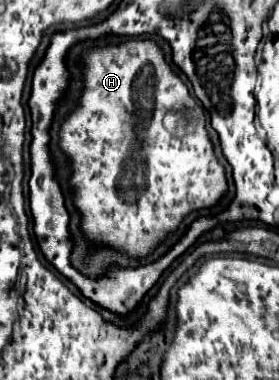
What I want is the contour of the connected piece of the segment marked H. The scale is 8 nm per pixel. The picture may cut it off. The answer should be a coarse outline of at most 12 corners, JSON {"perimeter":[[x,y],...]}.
{"perimeter":[[151,40],[89,50],[61,126],[89,240],[149,254],[227,192]]}

